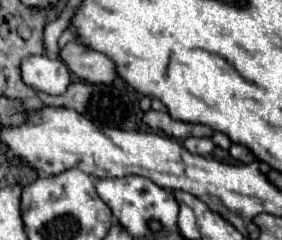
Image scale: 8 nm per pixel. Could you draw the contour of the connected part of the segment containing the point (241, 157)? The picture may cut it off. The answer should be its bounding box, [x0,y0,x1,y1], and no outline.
[229,145,255,163]

